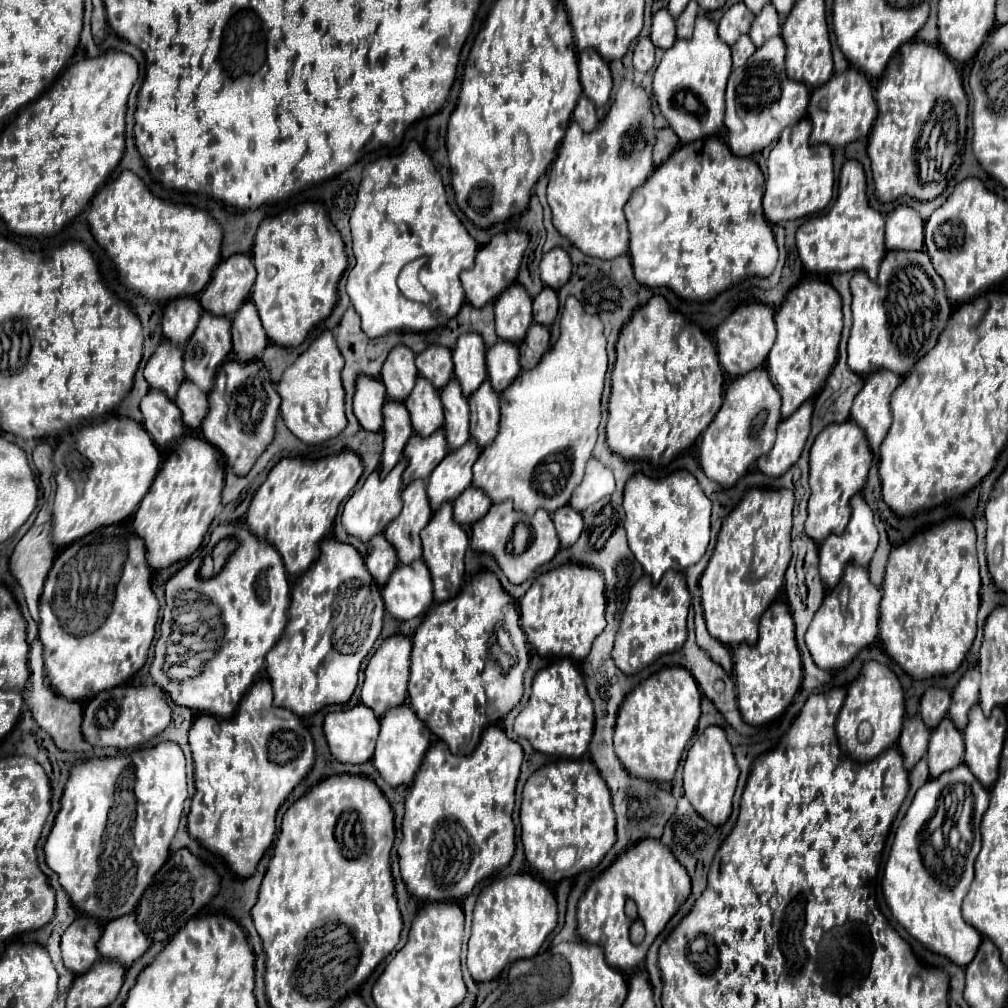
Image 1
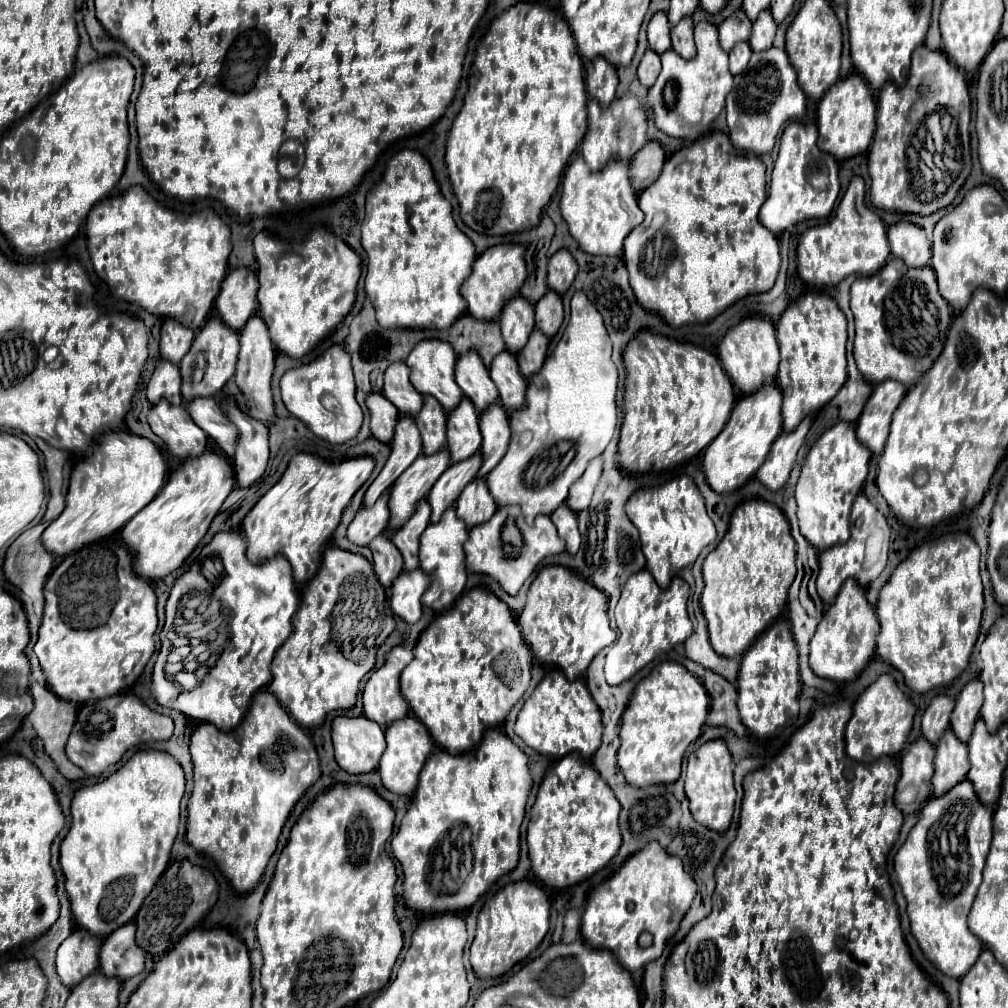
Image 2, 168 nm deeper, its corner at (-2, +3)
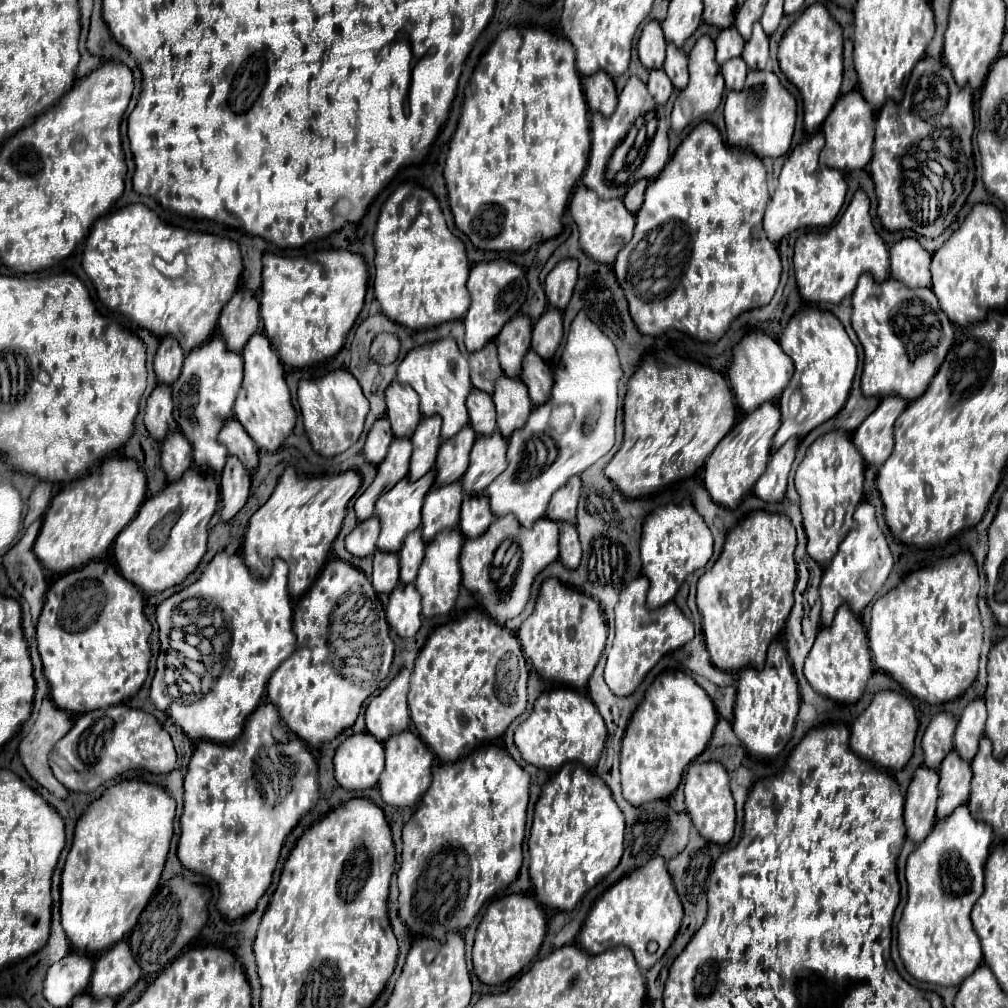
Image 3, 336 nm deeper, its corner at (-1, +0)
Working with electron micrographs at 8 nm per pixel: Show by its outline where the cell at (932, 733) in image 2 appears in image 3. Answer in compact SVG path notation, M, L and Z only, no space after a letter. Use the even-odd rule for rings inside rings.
M940 712L930 720L922 736L926 766L930 768L940 766L944 756L954 748L954 730L956 730L956 718L948 712Z

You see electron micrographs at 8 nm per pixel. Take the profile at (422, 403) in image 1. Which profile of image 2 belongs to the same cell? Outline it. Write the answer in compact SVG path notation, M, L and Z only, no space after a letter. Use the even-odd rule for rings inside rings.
M425 397L423 409L415 417L415 423L423 437L423 453L433 455L441 447L445 447L445 433L447 433L447 415L441 403L433 397Z

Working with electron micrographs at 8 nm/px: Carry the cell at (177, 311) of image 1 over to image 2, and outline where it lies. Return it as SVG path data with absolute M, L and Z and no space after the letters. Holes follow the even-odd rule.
M165 319L161 327L161 357L165 361L179 365L183 355L189 351L193 337L195 331L189 331L189 327L181 327L181 323L173 323L173 319Z

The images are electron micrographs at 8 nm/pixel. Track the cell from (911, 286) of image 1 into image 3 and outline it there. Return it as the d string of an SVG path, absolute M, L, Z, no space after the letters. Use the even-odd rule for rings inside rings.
M862 274L852 294L852 328L864 348L862 390L864 394L878 396L878 398L898 394L908 402L916 400L928 388L950 344L954 342L954 324L940 310L938 298L930 288L908 288L904 286L904 282L894 278L876 282L872 274Z

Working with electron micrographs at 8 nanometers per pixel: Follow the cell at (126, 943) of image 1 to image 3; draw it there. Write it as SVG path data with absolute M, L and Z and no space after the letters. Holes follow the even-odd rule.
M118 942L112 950L100 954L94 964L90 994L94 998L114 998L118 1000L126 990L130 990L140 978L140 966L136 964L132 950L126 942Z

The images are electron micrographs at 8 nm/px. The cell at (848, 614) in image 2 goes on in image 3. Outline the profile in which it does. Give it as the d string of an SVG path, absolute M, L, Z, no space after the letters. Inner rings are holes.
M840 606L832 626L822 626L820 634L816 636L816 642L804 664L804 674L818 694L838 702L856 702L860 700L872 672L874 668L864 624L850 610L850 606Z

